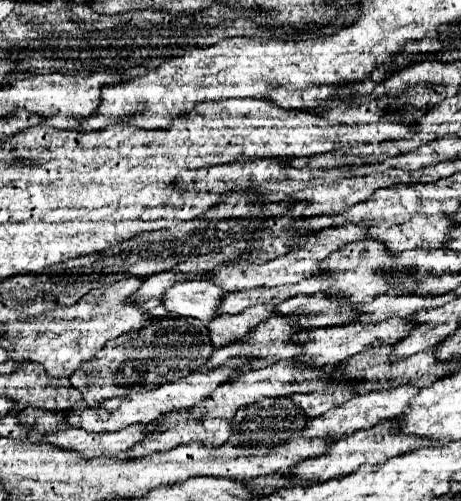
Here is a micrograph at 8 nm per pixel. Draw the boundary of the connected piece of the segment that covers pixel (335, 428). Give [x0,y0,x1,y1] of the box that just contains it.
[303,386,419,438]

